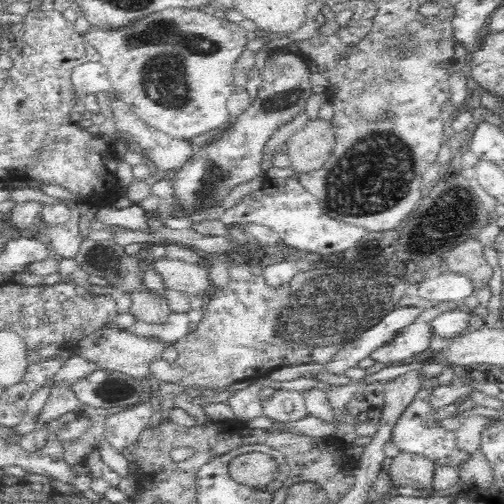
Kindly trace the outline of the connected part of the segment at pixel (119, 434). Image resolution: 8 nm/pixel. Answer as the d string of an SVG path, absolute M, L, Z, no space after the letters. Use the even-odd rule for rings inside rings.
M149 402L137 403L105 418L104 436L119 451L140 438L149 427L154 409Z

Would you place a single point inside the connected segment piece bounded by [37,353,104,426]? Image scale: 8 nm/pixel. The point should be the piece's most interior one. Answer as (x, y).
(62, 399)

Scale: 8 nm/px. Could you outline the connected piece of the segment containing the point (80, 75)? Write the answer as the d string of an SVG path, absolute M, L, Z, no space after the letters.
M89 62L78 66L71 76L70 83L76 91L97 95L98 92L111 92L113 85L108 79L105 67L100 62Z

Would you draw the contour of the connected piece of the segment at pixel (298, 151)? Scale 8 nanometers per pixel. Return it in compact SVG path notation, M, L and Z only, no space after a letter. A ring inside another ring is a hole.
M310 120L284 143L288 148L291 169L300 175L322 169L332 154L335 134L330 121Z

